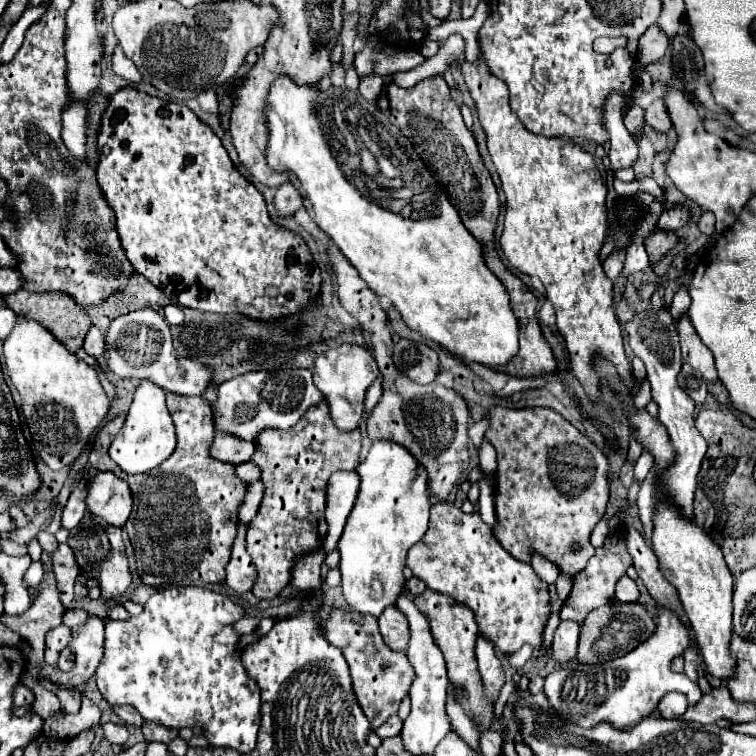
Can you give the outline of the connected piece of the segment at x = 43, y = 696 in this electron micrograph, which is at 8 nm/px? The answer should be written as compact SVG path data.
M25 669L21 684L31 689L34 695L36 695L36 701L34 701L34 705L32 705L32 711L36 711L42 719L48 719L50 715L54 715L54 713L60 711L60 701L58 701L58 697L56 697L52 691L48 691L46 687L36 685L29 669Z

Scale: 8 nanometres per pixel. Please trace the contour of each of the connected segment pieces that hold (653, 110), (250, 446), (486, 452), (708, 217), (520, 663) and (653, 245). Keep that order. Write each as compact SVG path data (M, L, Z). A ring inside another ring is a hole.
M656 99L648 109L646 109L646 123L658 129L660 133L668 133L672 129L672 121L668 115L668 107L664 99Z
M216 433L214 443L210 447L210 455L214 459L228 461L228 463L234 463L234 465L250 461L254 451L256 451L254 443L248 443L248 441L230 437L230 435L220 435L220 433Z
M482 439L480 445L480 467L484 473L494 473L496 471L496 451L494 447L488 443L488 439Z
M704 211L702 217L700 217L700 221L698 221L698 227L700 227L700 231L702 231L704 235L710 237L710 235L714 233L714 215L708 213L708 211Z
M526 645L526 647L522 647L520 651L510 653L510 655L506 655L506 657L508 657L508 663L510 663L514 669L520 669L520 667L524 667L524 663L530 659L530 655L532 655L532 649Z
M654 229L646 239L644 239L644 247L648 251L650 257L650 265L656 265L664 259L664 255L676 247L678 237L674 235L674 231L664 231L664 229Z

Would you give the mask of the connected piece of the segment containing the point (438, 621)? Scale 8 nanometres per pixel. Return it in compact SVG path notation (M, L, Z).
M424 591L422 595L416 595L414 605L428 619L432 637L434 637L436 645L442 649L442 653L446 657L450 683L454 687L460 687L466 693L468 709L474 717L474 723L476 723L478 731L480 733L492 731L492 721L494 721L496 713L494 713L494 703L484 695L484 687L482 687L482 679L480 679L478 663L476 663L476 655L474 655L474 643L476 643L476 637L478 637L478 627L476 627L476 621L474 621L474 613L468 607L458 605L450 597L446 597L442 593L436 593L436 591Z

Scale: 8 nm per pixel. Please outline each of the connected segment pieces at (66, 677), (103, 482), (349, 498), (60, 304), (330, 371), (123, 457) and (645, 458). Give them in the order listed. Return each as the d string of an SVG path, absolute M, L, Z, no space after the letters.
M90 615L88 623L84 627L72 629L70 651L76 657L74 669L70 673L64 673L58 667L42 663L40 675L54 683L66 685L68 689L74 689L74 687L86 683L90 677L94 677L94 673L100 665L100 659L104 655L102 647L104 647L104 621L96 615Z
M98 471L88 487L88 509L114 527L124 527L132 511L132 491L112 471Z
M338 471L328 481L328 499L326 499L326 539L322 547L326 553L336 549L336 543L342 535L344 523L354 507L360 487L360 475L356 471Z
M16 291L12 295L6 295L6 305L20 313L26 315L38 323L42 323L44 327L50 327L50 331L66 345L68 351L78 351L84 343L84 337L88 333L88 329L92 327L92 321L86 313L86 309L82 309L74 297L70 297L64 291L54 291L54 293L30 293L30 291Z
M342 343L340 347L320 353L314 361L314 385L324 393L332 419L340 431L352 431L358 427L364 409L366 389L380 377L378 363L368 345Z
M144 379L140 381L134 393L134 401L130 405L128 417L120 433L114 437L110 445L110 457L126 473L144 473L166 461L172 455L174 447L176 447L176 433L174 433L174 421L170 419L166 407L166 391Z
M643 450L641 456L636 461L634 466L634 480L638 481L640 485L653 466L653 460L653 455L649 451Z

